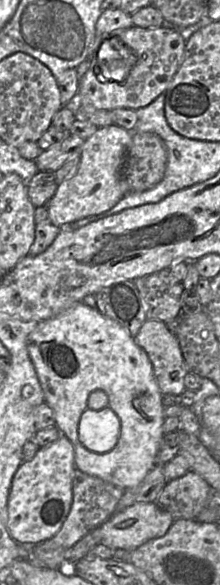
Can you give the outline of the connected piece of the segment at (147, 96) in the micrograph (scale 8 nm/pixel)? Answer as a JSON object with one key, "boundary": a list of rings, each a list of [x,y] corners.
{"boundary":[[[131,26],[116,30],[105,39],[119,37],[136,56],[136,63],[127,77],[121,82],[106,80],[100,73],[97,62],[90,60],[90,67],[79,81],[78,98],[83,107],[98,110],[130,108],[137,110],[149,105],[160,94],[165,93],[178,70],[184,55],[186,41],[175,30],[158,28],[141,28]]]}

